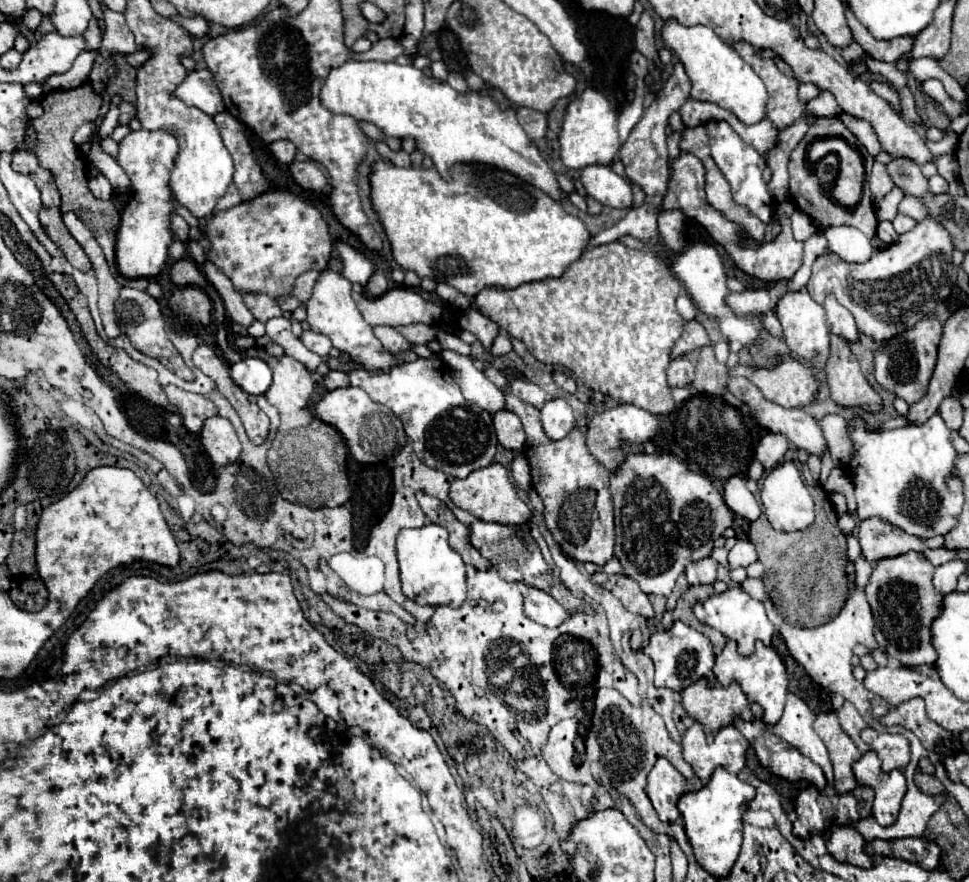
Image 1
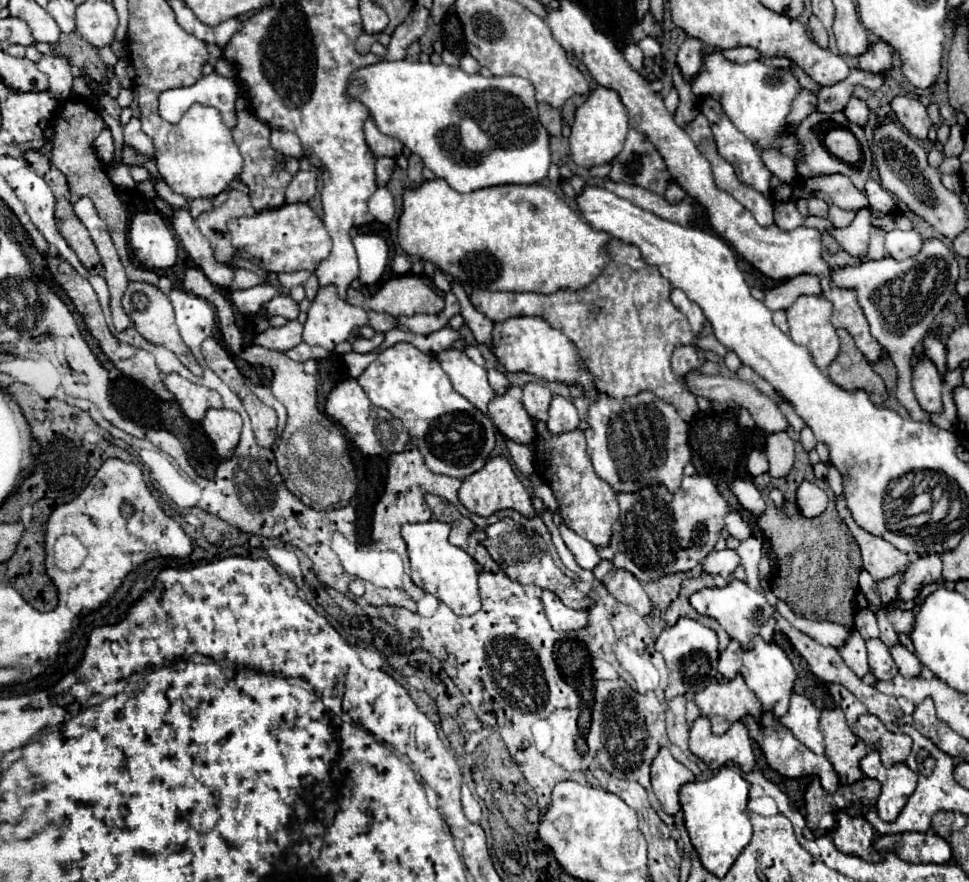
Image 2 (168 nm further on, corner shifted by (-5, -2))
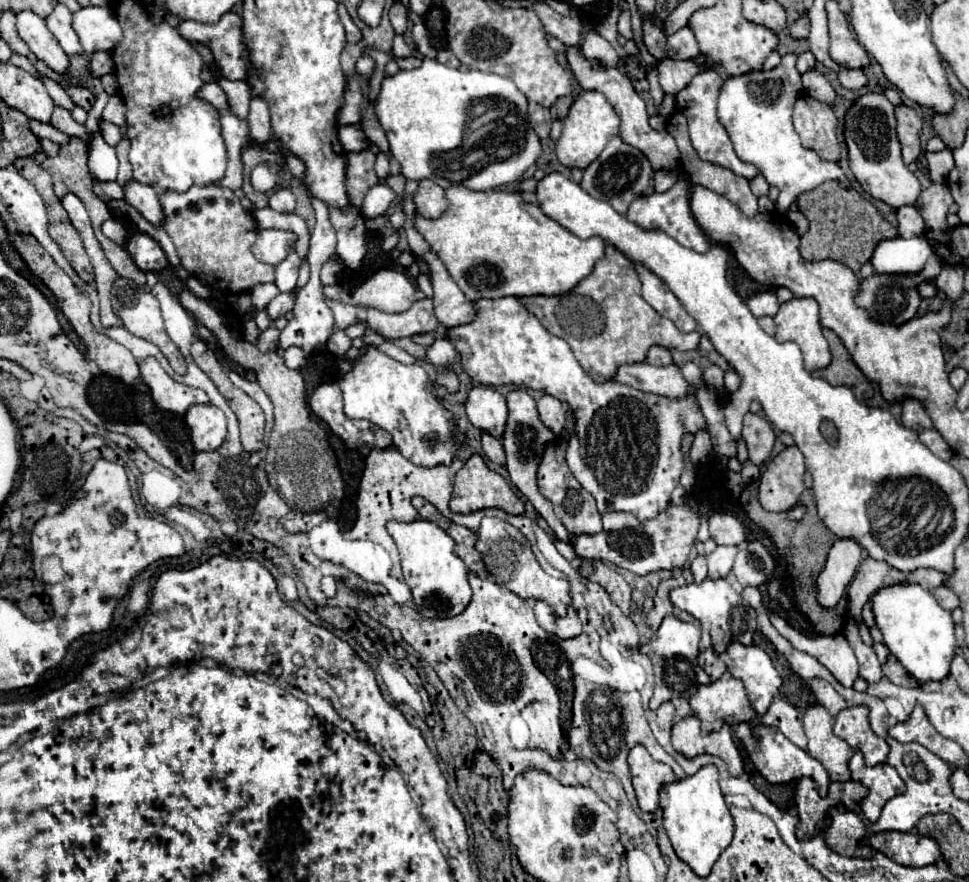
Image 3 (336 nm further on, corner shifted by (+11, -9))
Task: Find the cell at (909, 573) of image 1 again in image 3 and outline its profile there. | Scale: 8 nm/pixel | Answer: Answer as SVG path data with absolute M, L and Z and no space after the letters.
M916 569L908 575L908 583L918 583L922 585L924 589L936 589L940 585L944 585L948 579L948 575L936 571L936 569Z

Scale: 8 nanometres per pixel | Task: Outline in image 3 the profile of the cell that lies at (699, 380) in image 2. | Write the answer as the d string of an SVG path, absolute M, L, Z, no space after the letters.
M646 361L632 365L626 363L618 367L618 371L614 373L614 381L626 383L646 393L668 395L668 397L684 397L688 393L688 383L676 365L654 367L648 365Z

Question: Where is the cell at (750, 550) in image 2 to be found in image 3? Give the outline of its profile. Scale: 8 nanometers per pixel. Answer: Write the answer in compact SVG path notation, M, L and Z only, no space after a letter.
M744 587L742 597L748 601L748 605L752 605L754 609L758 609L762 605L762 593L756 587Z

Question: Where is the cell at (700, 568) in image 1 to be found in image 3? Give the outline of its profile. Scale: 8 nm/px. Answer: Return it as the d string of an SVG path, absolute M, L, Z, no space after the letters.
M718 545L712 555L708 555L708 577L710 579L720 579L726 577L734 565L734 557L738 553L738 547L728 547L728 545Z

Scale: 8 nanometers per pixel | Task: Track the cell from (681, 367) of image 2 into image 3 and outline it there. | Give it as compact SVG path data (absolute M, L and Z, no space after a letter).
M654 345L654 347L650 347L650 351L646 355L646 363L650 363L650 365L672 365L674 361L672 361L672 355L668 349Z

